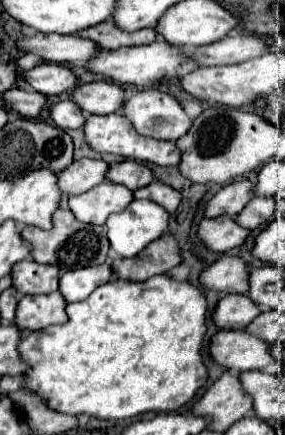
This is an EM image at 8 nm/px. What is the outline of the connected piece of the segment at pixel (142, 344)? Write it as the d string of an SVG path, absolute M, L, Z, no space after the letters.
M157 275L157 277L143 281L143 283L113 279L113 281L97 287L87 299L83 299L79 303L69 303L67 315L69 315L69 321L65 325L47 327L43 331L33 331L33 333L25 335L21 345L19 345L21 357L29 363L29 369L25 373L25 387L39 393L47 401L47 405L59 413L67 413L67 415L87 413L87 415L93 415L99 419L129 419L129 417L135 417L139 413L147 413L147 411L157 411L157 413L177 411L179 407L189 403L195 397L195 393L209 379L209 373L207 373L207 367L205 367L203 355L201 355L203 337L207 333L207 299L205 299L203 291L199 291L189 281L177 281L177 279L171 279L167 275Z

